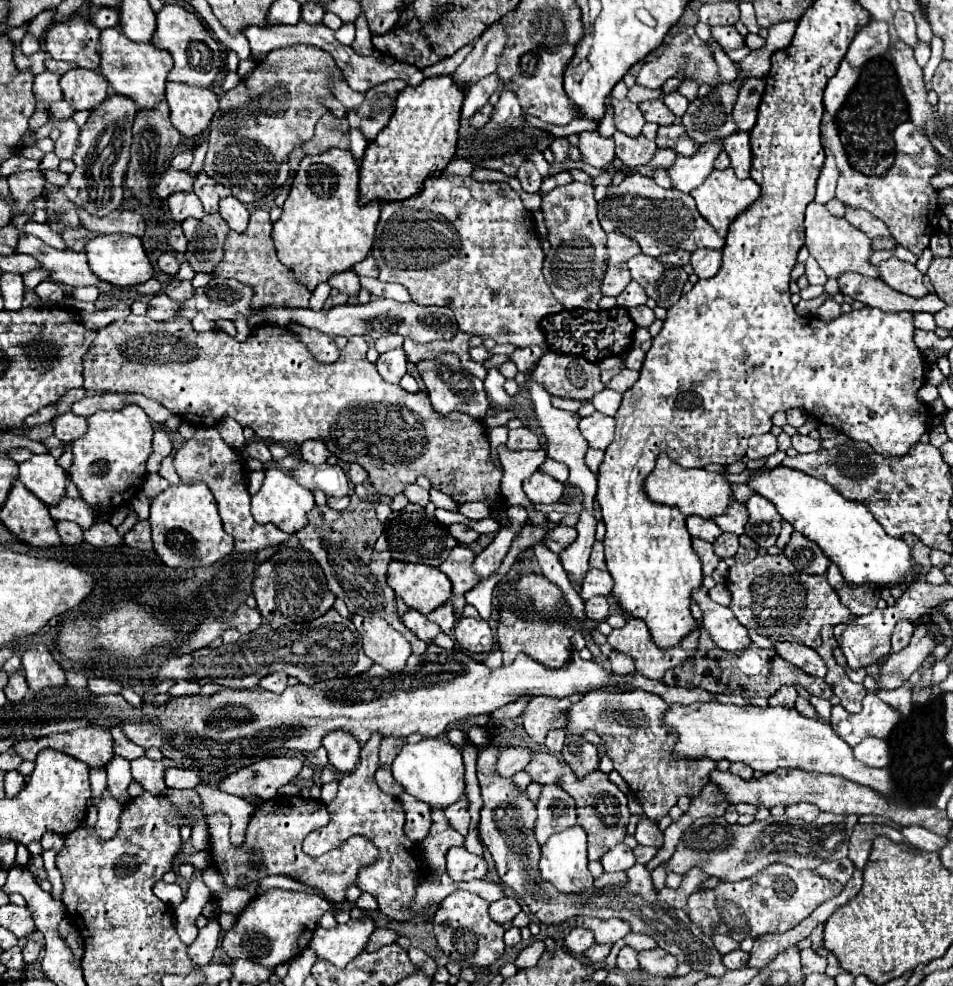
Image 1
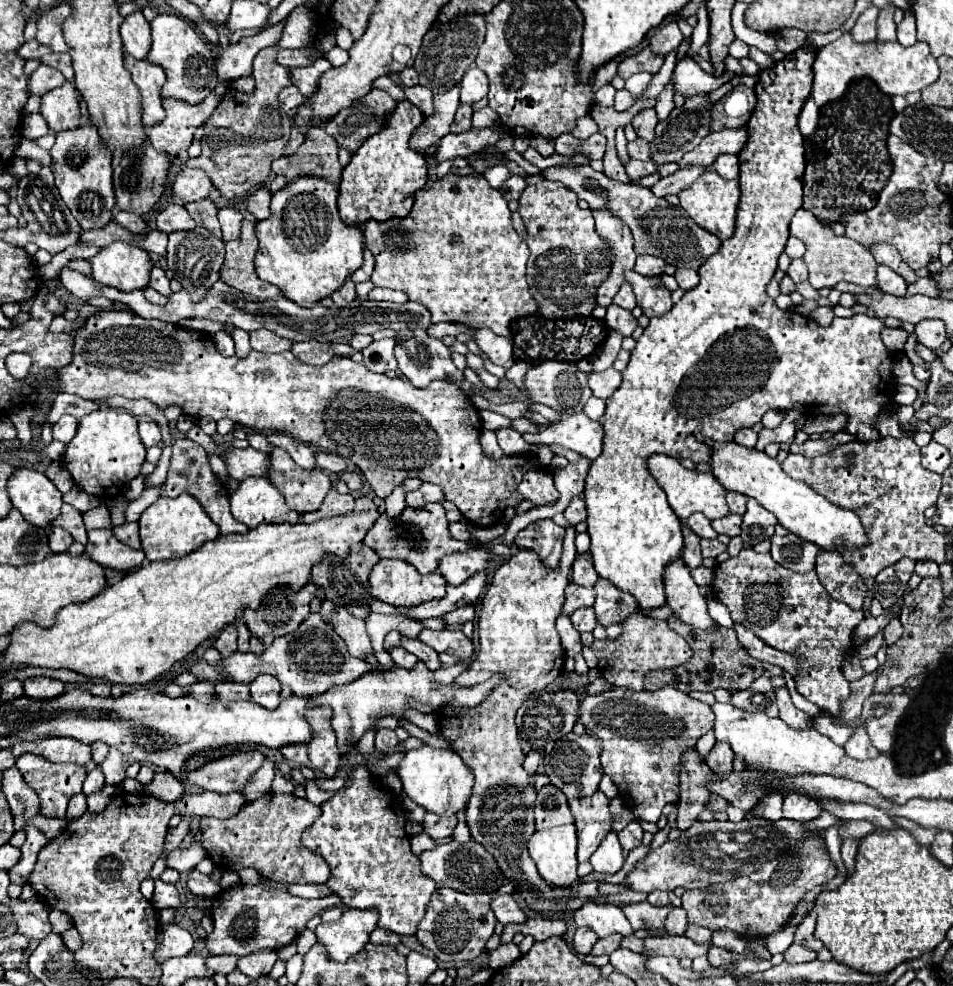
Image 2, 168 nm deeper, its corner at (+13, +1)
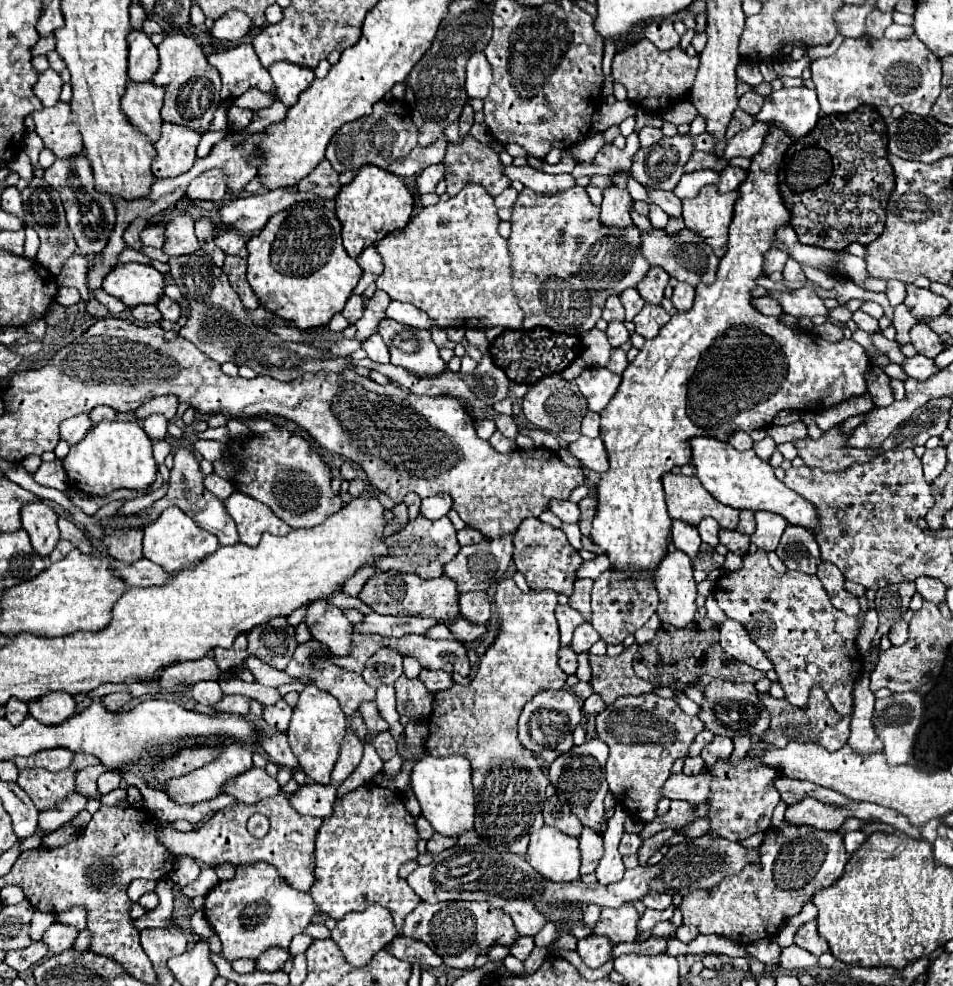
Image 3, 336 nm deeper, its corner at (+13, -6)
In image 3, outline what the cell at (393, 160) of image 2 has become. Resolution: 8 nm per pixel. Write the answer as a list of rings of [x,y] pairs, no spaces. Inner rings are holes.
[[[363,165],[355,179],[341,187],[335,203],[335,213],[343,225],[343,247],[351,257],[357,257],[365,247],[407,227],[413,213],[413,191],[399,175],[391,175],[391,171],[375,165]]]

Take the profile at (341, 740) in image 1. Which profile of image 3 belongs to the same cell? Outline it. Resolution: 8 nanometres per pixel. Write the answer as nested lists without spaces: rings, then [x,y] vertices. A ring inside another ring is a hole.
[[[313,685],[305,687],[297,705],[293,707],[293,717],[291,717],[291,723],[287,729],[287,739],[289,739],[293,753],[299,759],[301,769],[315,783],[329,785],[329,777],[331,777],[333,765],[339,757],[339,745],[341,745],[343,735],[345,735],[345,715],[339,707],[339,701],[333,695],[319,691]]]

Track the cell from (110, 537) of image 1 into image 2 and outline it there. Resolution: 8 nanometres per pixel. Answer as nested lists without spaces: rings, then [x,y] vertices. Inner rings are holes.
[[[89,530],[89,542],[85,546],[85,554],[99,562],[101,566],[127,572],[143,564],[143,550],[133,550],[119,540],[115,540],[111,530]]]

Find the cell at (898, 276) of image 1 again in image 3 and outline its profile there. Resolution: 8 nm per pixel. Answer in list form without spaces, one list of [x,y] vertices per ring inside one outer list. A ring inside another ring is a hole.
[[[897,279],[887,281],[885,295],[887,295],[887,299],[889,299],[891,307],[897,307],[899,303],[903,303],[903,301],[905,301],[905,285],[903,285],[901,281],[897,281]]]

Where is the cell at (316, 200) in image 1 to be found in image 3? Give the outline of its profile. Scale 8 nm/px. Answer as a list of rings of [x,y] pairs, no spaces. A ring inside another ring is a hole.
[[[319,199],[295,203],[295,207],[275,213],[265,225],[265,229],[247,243],[247,251],[249,251],[247,281],[255,295],[261,299],[261,305],[277,313],[279,317],[293,321],[299,329],[327,325],[337,311],[343,311],[349,295],[353,293],[355,285],[363,275],[363,269],[359,267],[357,259],[351,257],[341,243],[341,223],[335,211],[327,209]]]

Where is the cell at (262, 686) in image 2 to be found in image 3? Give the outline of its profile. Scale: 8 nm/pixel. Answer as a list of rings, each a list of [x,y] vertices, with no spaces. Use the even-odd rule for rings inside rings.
[[[279,699],[275,705],[263,705],[263,719],[275,731],[285,733],[291,719],[291,707],[283,699]]]

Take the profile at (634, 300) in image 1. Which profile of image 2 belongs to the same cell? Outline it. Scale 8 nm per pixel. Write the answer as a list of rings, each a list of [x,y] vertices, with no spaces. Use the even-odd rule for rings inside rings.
[[[625,282],[625,284],[619,288],[619,292],[617,292],[617,296],[615,296],[613,304],[621,306],[621,308],[627,308],[629,312],[637,306],[637,304],[635,304],[635,294],[633,294],[633,290],[631,290],[631,284],[629,284],[629,282]]]

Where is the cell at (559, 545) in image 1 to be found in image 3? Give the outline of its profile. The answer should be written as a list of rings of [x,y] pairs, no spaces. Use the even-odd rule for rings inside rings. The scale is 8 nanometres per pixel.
[[[531,517],[519,525],[513,545],[515,545],[513,561],[515,561],[517,569],[525,575],[531,589],[537,589],[537,591],[553,589],[553,591],[565,593],[565,595],[573,593],[575,571],[583,563],[583,559],[579,557],[577,549],[571,547],[571,543],[567,541],[567,537],[563,535],[561,529],[555,529],[547,523],[541,523],[539,519]]]

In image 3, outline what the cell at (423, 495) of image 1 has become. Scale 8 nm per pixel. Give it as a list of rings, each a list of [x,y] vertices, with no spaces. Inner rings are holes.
[[[439,493],[421,501],[421,515],[431,521],[445,517],[449,509],[451,509],[451,495],[447,493]]]

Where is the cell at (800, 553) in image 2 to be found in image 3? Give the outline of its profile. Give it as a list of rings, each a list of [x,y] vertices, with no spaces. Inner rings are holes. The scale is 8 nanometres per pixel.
[[[789,525],[775,549],[777,557],[785,563],[787,569],[803,571],[809,575],[815,575],[819,559],[819,547],[815,543],[815,537],[811,531],[803,527]]]

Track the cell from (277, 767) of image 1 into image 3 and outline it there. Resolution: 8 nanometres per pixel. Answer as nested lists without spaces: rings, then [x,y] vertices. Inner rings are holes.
[[[231,743],[227,745],[227,749],[223,749],[211,763],[187,773],[187,775],[181,775],[181,777],[173,777],[165,783],[165,791],[167,795],[177,801],[177,803],[201,803],[201,801],[209,801],[209,799],[215,799],[221,791],[223,791],[223,785],[229,783],[231,779],[235,779],[237,775],[249,771],[253,767],[253,761],[251,761],[251,749],[245,747],[245,745],[239,745],[239,743]]]

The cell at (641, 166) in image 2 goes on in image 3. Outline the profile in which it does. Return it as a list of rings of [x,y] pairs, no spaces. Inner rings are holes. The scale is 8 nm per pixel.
[[[645,187],[645,189],[647,189],[649,199],[655,205],[659,205],[667,215],[675,215],[675,217],[681,215],[681,199],[675,197],[671,191],[663,191],[659,187]]]

